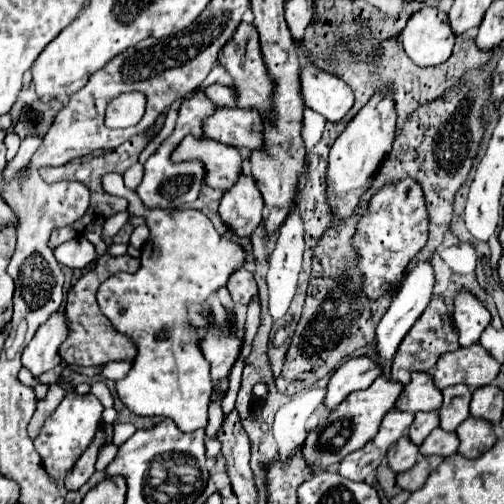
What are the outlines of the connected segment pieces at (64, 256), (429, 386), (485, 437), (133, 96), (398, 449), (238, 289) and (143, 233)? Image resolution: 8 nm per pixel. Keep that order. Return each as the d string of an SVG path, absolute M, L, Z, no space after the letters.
M84 236L60 244L54 250L54 256L60 264L70 266L70 268L86 268L90 262L94 262L98 258L94 244L88 242Z
M414 372L412 382L404 386L394 408L406 412L430 412L438 410L440 406L442 406L442 392L434 386L430 374Z
M472 416L458 426L456 436L460 438L458 454L462 454L470 460L478 458L482 452L488 452L498 440L490 422L478 420L478 418L472 418Z
M138 92L120 94L106 108L106 126L108 128L128 128L142 120L146 112L146 96Z
M402 436L390 450L388 450L388 466L400 474L410 470L418 460L418 448L410 442L408 436Z
M240 266L238 270L234 270L234 274L228 278L226 286L228 286L228 290L232 294L232 300L236 304L248 304L250 298L258 294L256 280L246 266Z
M138 226L131 234L129 244L140 250L142 244L145 244L150 236L150 228L148 226Z

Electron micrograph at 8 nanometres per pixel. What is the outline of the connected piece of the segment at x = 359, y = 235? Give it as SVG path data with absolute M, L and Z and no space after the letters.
M402 178L398 182L388 182L386 186L382 186L370 198L368 208L362 212L362 218L358 220L358 226L356 226L356 234L352 238L352 246L358 256L356 268L360 270L364 278L362 292L368 294L370 300L378 300L386 292L390 292L390 288L396 288L404 280L404 270L410 264L412 256L416 256L426 246L426 240L428 240L428 214L424 206L424 194L418 182L414 182L412 178Z

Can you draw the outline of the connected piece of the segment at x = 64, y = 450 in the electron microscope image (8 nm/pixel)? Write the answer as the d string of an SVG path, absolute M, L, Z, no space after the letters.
M68 392L64 396L64 400L58 406L58 412L62 416L48 416L40 428L40 434L34 438L34 446L38 450L38 454L42 456L42 464L46 468L46 472L56 478L56 480L64 480L66 474L74 468L74 464L78 462L78 458L82 456L82 452L92 444L96 432L102 426L102 406L98 402L98 398L94 398L94 394L76 394L76 392Z

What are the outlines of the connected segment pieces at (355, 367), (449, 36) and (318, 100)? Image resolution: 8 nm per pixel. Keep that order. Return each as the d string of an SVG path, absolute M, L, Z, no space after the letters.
M358 356L358 358L352 358L352 360L344 362L332 374L332 378L330 378L328 386L326 386L324 406L328 410L334 410L350 392L368 388L378 376L380 376L378 364L374 364L366 356Z
M438 8L412 14L402 30L402 46L416 66L438 66L452 54L454 34L448 16Z
M312 64L302 66L300 80L306 106L322 114L328 122L340 122L354 104L348 84Z

